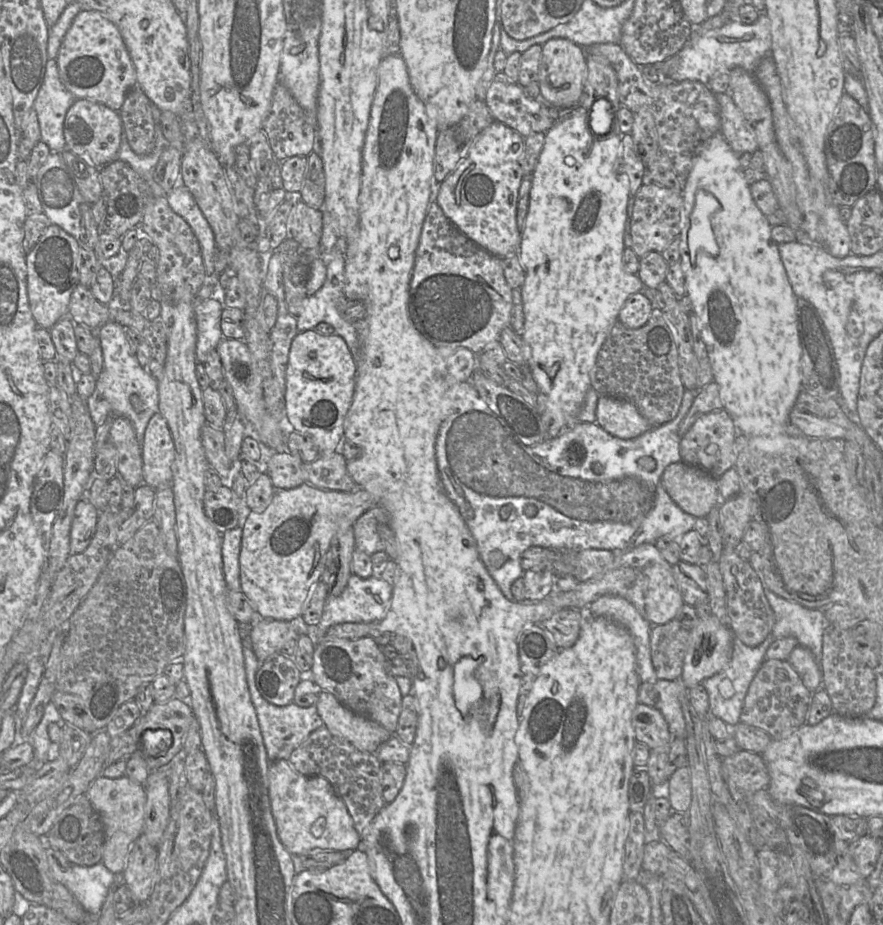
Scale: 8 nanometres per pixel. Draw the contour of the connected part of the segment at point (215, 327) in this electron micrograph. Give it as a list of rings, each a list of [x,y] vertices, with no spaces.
[[[195,298],[195,319],[197,325],[196,359],[204,363],[207,354],[217,348],[224,338],[221,331],[221,315],[224,306],[215,299],[197,301]]]

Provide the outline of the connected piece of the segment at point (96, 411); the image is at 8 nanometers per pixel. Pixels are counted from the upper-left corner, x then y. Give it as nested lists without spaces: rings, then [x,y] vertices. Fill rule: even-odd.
[[[108,322],[94,332],[96,332],[102,347],[103,368],[97,378],[95,390],[86,399],[90,416],[96,427],[109,416],[127,418],[135,430],[138,443],[141,445],[149,420],[159,412],[158,381],[139,364],[131,350],[125,327],[119,323]],[[133,394],[140,397],[139,406],[143,404],[142,412],[136,412],[133,408],[130,401]]]

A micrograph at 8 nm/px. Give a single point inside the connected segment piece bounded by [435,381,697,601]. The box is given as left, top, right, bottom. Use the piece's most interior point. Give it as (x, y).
(511, 496)

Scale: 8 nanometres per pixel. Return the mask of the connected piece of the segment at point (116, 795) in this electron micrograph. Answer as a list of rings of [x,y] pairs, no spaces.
[[[99,775],[87,791],[87,796],[99,813],[105,830],[102,863],[113,873],[122,874],[131,846],[143,834],[146,805],[144,786],[127,775],[111,779]]]

